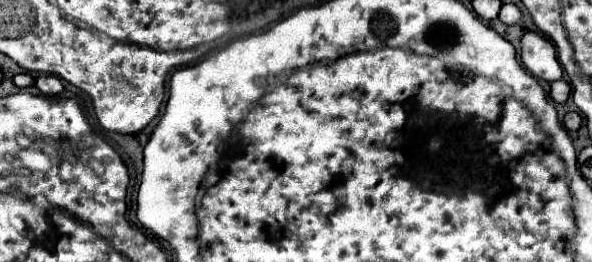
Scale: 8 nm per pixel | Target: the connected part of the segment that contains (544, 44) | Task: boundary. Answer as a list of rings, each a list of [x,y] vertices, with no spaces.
[[[527,31],[521,39],[521,61],[537,79],[557,81],[563,75],[555,45],[539,33]]]

